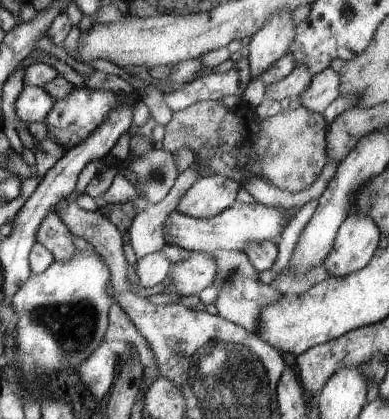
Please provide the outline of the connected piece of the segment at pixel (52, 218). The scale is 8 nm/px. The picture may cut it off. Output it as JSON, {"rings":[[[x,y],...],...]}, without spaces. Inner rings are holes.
{"rings":[[[53,210],[41,222],[36,233],[36,241],[52,252],[58,262],[70,260],[76,255],[73,239],[75,235]]]}

